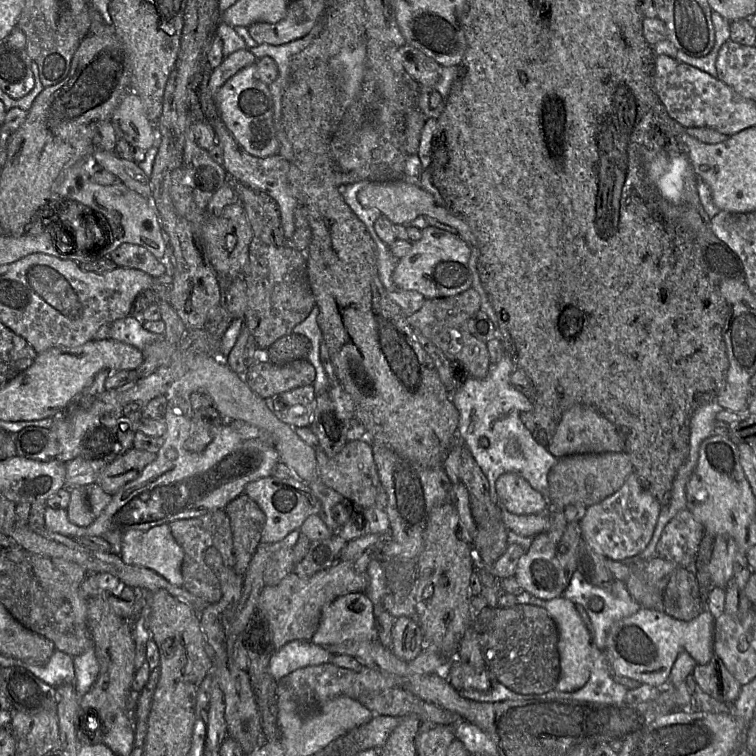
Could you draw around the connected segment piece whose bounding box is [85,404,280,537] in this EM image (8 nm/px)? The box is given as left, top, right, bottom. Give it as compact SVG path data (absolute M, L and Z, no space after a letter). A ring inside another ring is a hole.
M167 404L164 419L167 429L156 460L147 465L136 479L112 495L111 502L103 512L86 527L86 536L102 537L110 531L149 530L172 521L195 518L213 510L224 510L231 500L244 494L248 483L270 476L274 466L280 462L278 452L272 444L266 444L257 439L243 438L224 420L214 425L213 439L205 450L198 453L190 452L185 448L185 442L190 435L192 417L172 413Z

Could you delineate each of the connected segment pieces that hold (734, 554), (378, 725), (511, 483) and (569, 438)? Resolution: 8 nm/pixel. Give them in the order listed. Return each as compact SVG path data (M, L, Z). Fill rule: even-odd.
M718 536L714 541L709 573L714 587L725 589L736 568L749 567L746 553L729 536Z
M374 715L371 721L351 730L362 750L382 748L399 722L400 716Z
M516 473L500 475L495 487L500 506L512 514L525 516L548 513L548 504L541 493Z
M574 405L561 416L556 427L548 451L555 458L575 454L601 454L607 452L623 452L624 441L616 427L600 413L584 405Z

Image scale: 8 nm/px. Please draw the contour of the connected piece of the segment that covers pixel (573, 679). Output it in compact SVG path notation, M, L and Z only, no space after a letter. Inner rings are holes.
M563 596L547 600L545 609L554 619L558 628L561 674L555 689L561 692L577 691L587 683L591 673L590 637L588 630L575 608L575 603Z

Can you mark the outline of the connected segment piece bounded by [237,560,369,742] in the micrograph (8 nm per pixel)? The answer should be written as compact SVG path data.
M338 560L332 567L310 577L301 578L292 572L274 586L262 590L256 612L251 617L240 640L248 653L248 669L252 689L260 712L261 727L266 742L280 740L280 727L276 691L278 681L269 672L269 662L276 650L288 639L311 640L315 634L323 609L339 596L352 592L364 592L368 588L367 570L357 572L352 561Z

